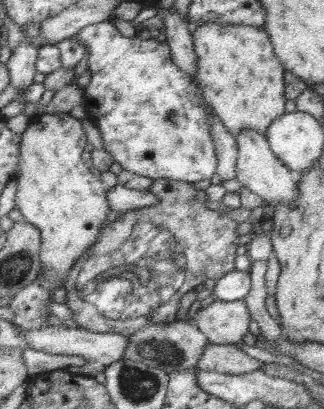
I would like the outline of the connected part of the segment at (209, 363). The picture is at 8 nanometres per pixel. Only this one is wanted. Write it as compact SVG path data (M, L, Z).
M208 343L202 348L197 359L196 368L204 371L215 371L221 374L240 375L251 372L262 365L247 352L235 345Z

